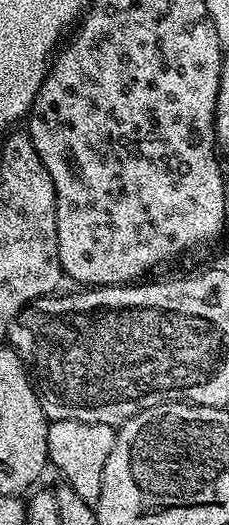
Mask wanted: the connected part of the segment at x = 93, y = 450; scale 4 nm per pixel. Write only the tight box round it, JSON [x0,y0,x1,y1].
[47,419,116,506]

